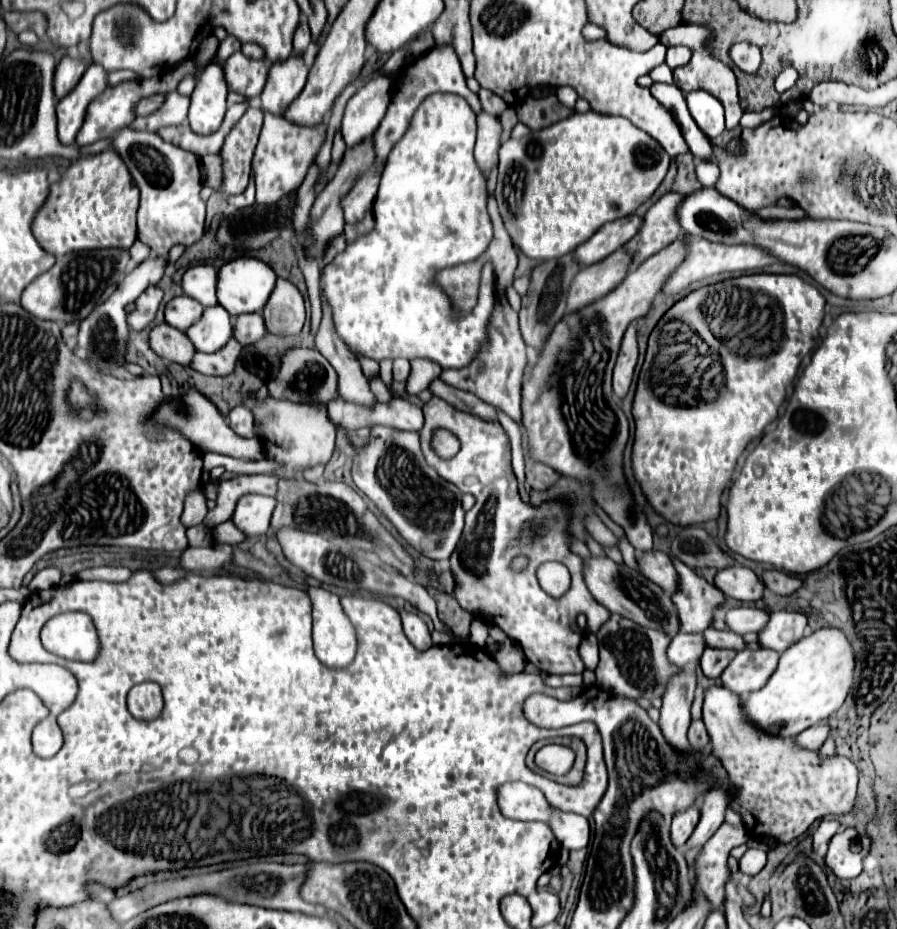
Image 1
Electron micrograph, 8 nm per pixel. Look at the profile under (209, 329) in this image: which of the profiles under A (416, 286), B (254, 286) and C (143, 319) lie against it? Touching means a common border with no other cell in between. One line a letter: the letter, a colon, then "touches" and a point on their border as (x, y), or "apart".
A: apart
B: touches (226, 310)
C: apart

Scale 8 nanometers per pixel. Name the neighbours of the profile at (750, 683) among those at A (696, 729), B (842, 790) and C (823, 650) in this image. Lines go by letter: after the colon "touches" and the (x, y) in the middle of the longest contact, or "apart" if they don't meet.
A: apart
B: touches (731, 690)
C: touches (767, 679)

